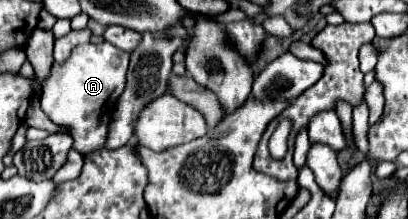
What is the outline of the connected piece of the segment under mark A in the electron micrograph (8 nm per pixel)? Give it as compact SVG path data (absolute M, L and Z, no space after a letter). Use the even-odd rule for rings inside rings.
M107 41L99 45L79 45L63 65L53 63L51 75L43 83L41 109L55 125L67 129L67 133L75 141L73 149L81 155L97 151L105 145L115 103L125 89L127 67L129 53L117 49Z

